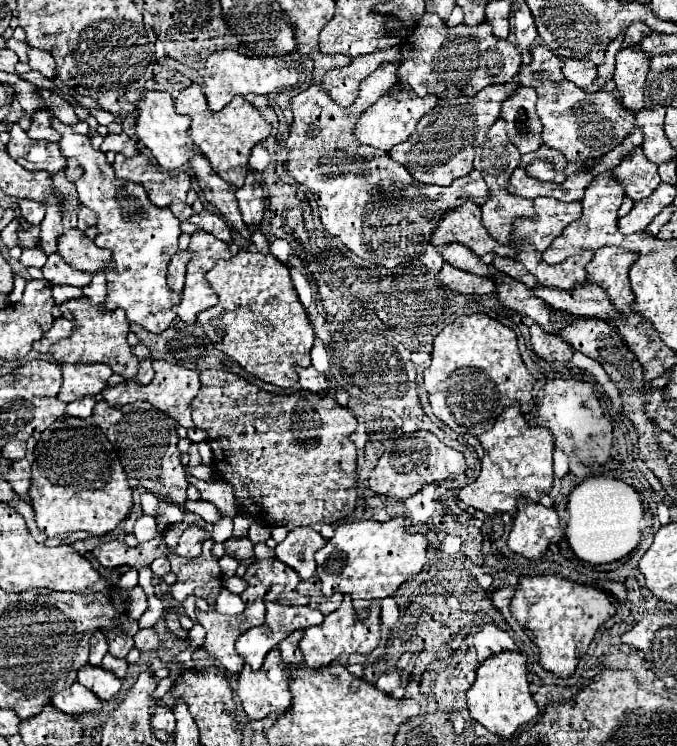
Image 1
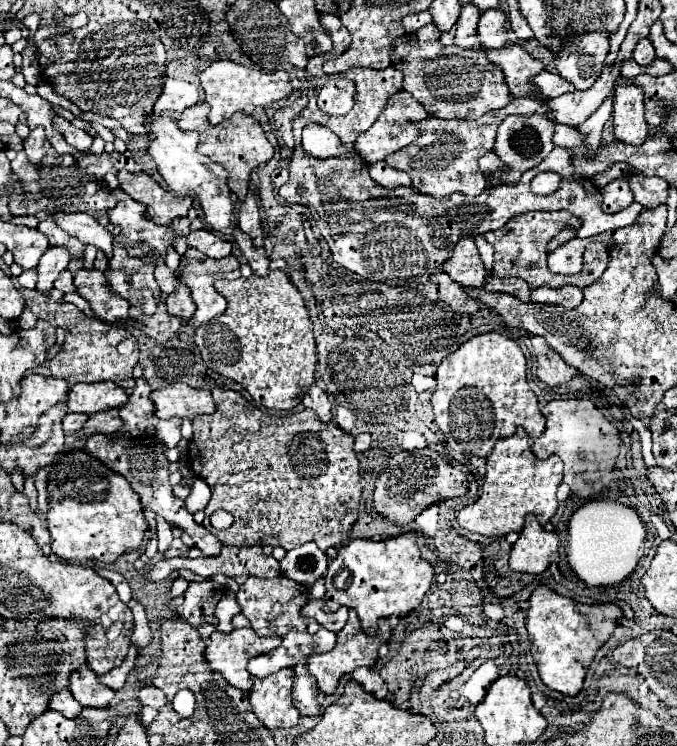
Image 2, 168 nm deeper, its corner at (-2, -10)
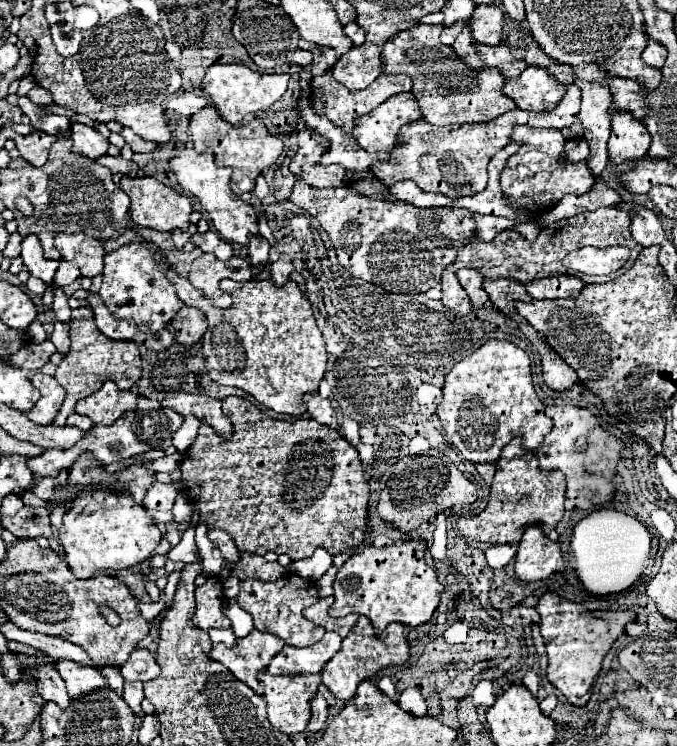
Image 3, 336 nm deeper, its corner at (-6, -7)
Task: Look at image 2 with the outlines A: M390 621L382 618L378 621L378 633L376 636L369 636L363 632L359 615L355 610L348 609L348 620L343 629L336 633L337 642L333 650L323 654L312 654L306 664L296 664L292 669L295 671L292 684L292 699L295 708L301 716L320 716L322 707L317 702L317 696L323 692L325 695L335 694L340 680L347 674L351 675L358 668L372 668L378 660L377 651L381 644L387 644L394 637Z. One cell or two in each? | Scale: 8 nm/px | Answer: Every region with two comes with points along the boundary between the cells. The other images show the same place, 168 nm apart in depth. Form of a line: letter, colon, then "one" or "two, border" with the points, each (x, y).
A: two, border (306, 664), (306, 669), (314, 678), (317, 687), (321, 691)

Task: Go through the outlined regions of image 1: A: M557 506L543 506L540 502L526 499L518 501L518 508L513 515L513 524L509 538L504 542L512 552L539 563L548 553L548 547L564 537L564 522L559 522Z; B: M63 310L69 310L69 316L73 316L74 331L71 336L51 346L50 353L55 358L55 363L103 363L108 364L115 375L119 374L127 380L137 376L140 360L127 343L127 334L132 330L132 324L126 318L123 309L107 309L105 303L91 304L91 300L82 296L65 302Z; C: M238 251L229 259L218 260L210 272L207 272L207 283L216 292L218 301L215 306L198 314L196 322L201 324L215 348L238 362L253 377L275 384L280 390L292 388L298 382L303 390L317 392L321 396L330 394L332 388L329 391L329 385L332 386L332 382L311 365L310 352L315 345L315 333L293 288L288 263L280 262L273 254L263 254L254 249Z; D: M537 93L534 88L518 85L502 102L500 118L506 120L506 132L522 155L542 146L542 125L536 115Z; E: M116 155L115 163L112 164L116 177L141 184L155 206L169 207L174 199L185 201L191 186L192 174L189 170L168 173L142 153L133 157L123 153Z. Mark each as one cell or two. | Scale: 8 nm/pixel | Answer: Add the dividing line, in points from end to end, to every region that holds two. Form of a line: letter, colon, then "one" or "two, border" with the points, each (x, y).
A: one
B: one
C: two, border (310, 365), (299, 366), (295, 370), (298, 381)
D: one
E: one

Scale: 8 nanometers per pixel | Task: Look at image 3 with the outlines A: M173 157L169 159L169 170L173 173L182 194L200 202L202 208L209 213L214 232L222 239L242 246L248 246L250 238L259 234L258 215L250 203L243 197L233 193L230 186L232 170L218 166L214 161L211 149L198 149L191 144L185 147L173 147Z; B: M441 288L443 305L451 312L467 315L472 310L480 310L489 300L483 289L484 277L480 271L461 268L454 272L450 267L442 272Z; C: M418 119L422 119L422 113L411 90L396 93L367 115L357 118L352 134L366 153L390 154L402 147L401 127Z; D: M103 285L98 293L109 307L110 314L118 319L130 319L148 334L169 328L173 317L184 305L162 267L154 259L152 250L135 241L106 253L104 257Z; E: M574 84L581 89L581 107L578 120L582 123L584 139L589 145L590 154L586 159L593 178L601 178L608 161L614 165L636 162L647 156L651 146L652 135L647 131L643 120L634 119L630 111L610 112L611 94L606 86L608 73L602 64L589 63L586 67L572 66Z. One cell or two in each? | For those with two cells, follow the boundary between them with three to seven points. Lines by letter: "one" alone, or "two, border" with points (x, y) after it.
A: one
B: two, border (455, 272), (456, 279), (462, 286), (474, 309)
C: one
D: one
E: two, border (612, 113), (610, 133), (607, 141), (609, 160)

